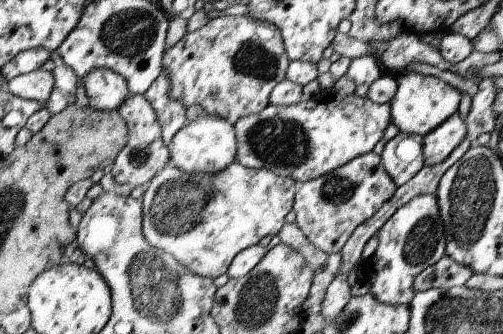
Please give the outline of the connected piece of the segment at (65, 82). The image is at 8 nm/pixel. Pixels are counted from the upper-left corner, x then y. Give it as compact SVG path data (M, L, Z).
M52 55L51 59L55 63L52 71L55 85L45 105L49 113L55 115L76 103L77 88L81 85L81 79L58 55Z

